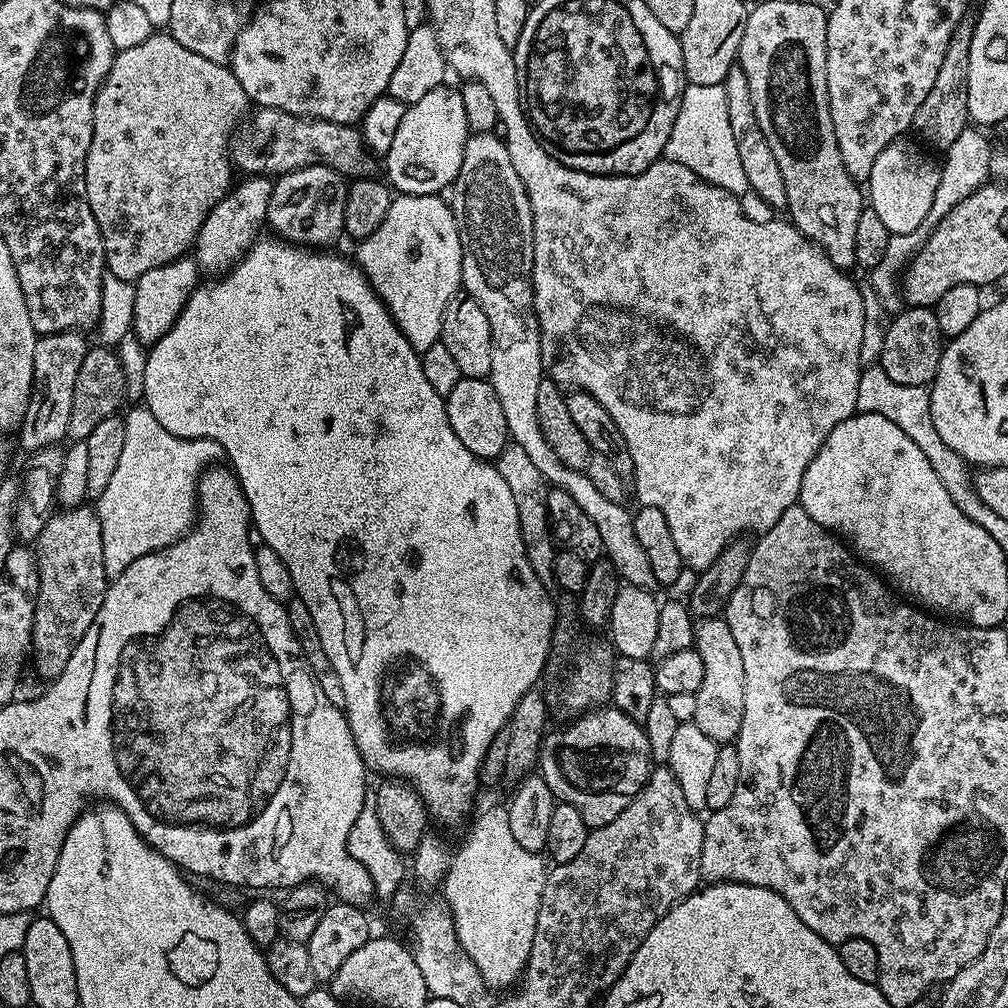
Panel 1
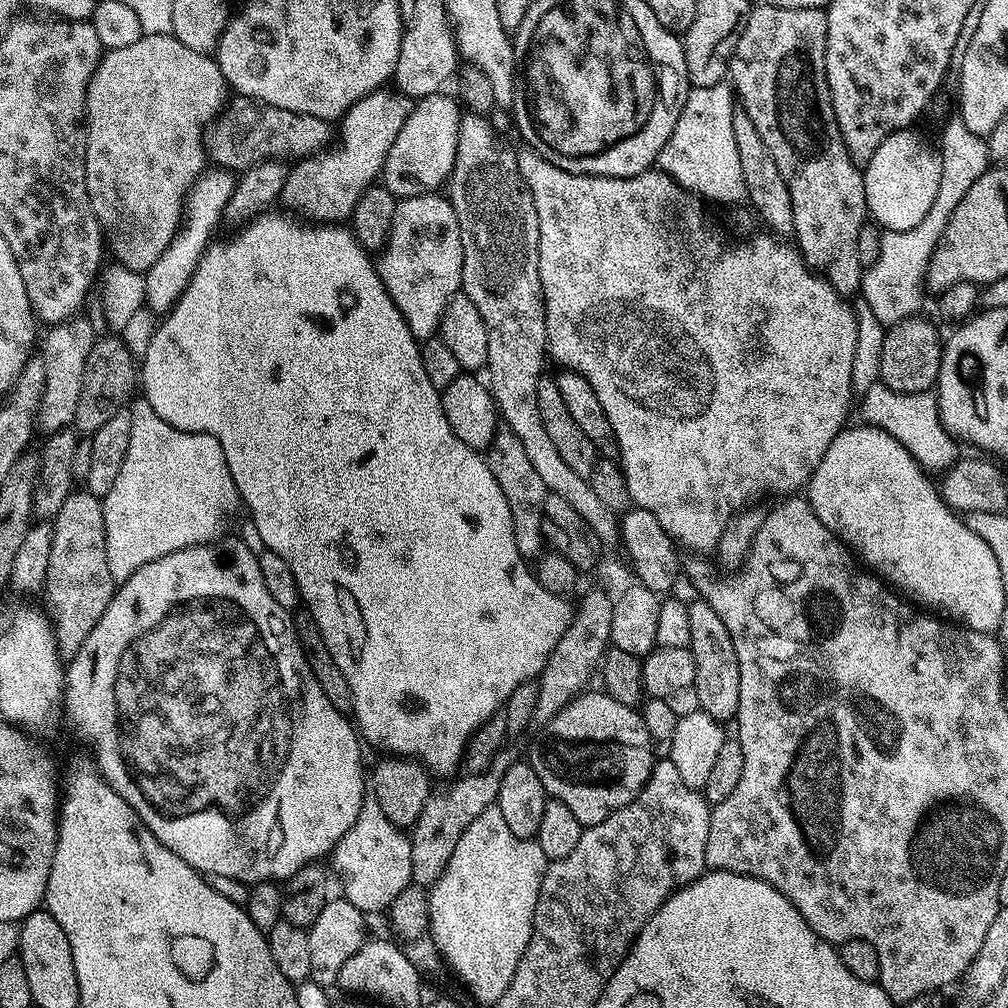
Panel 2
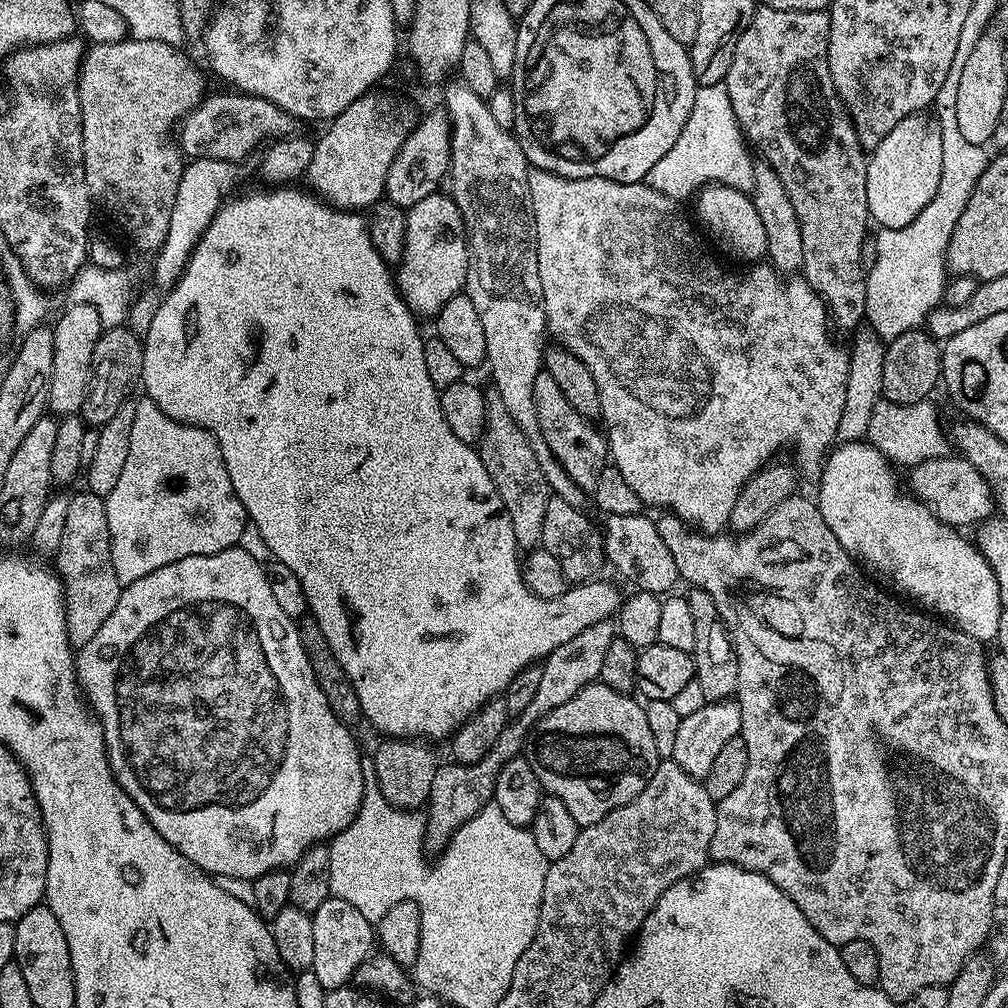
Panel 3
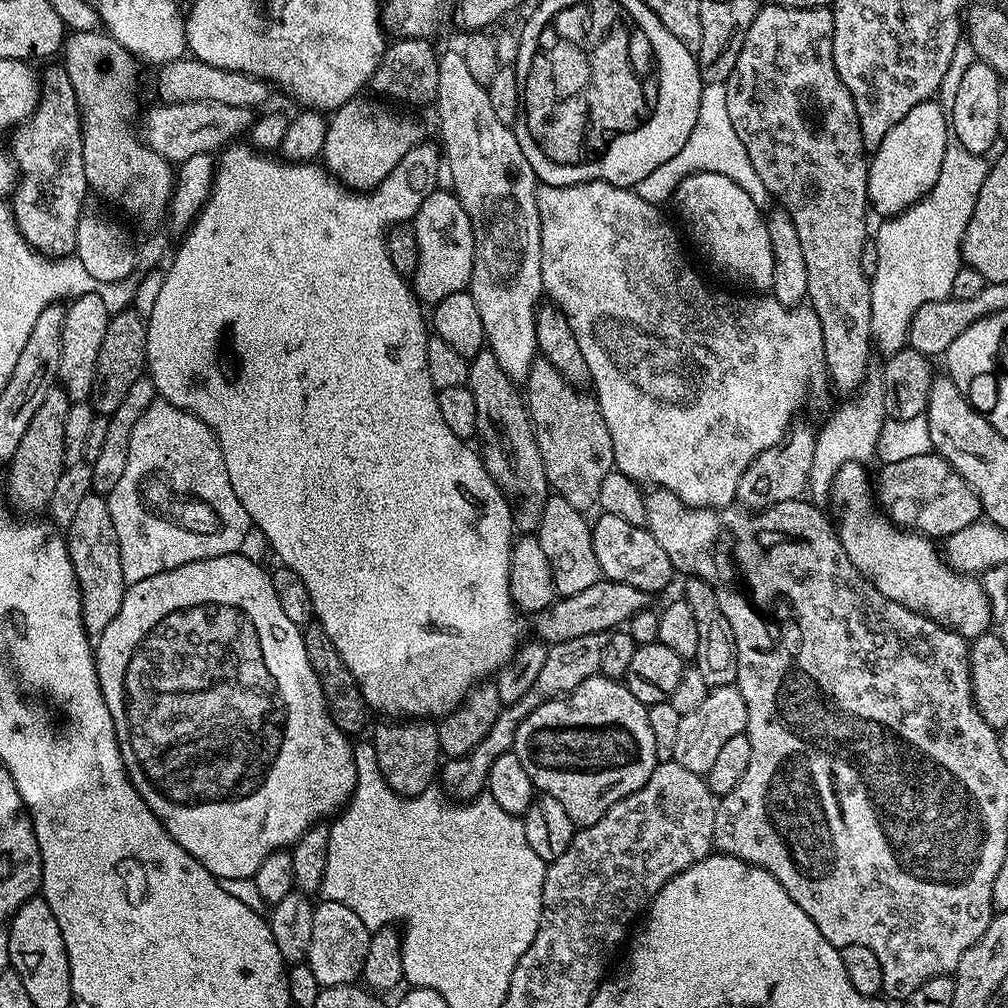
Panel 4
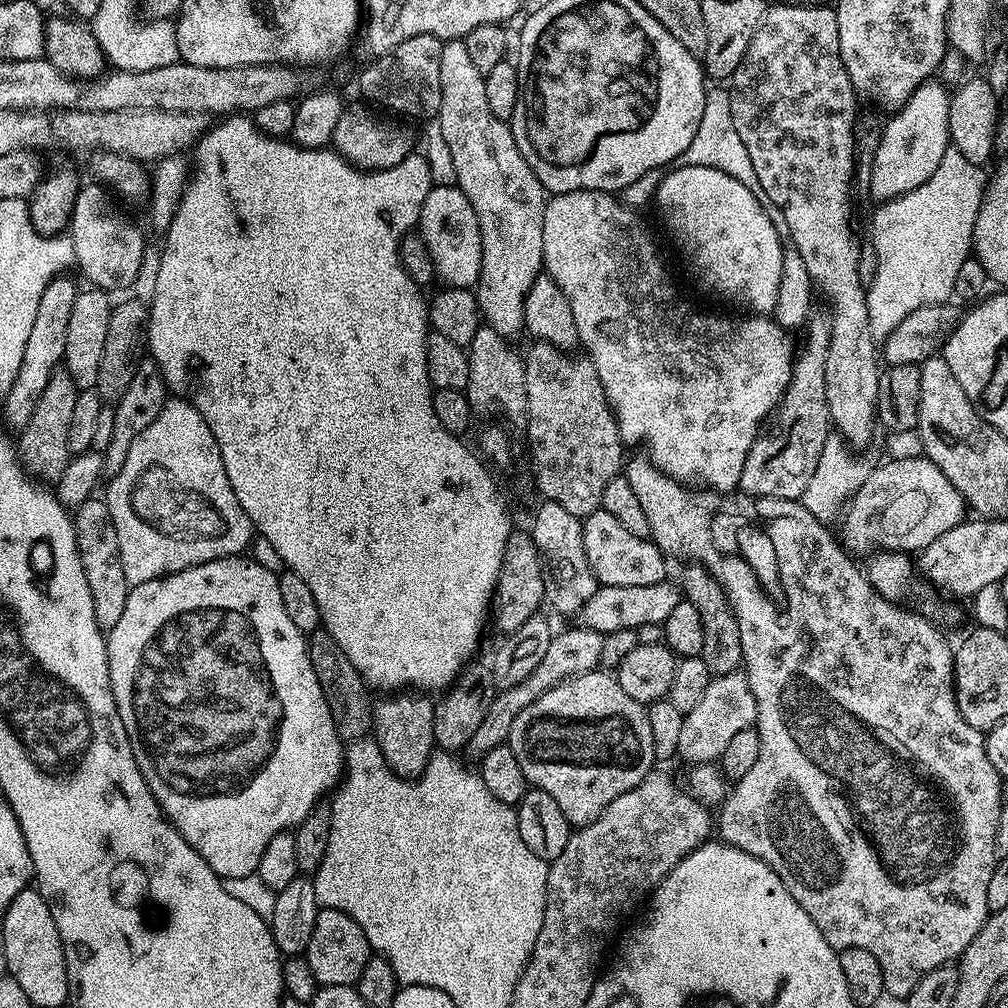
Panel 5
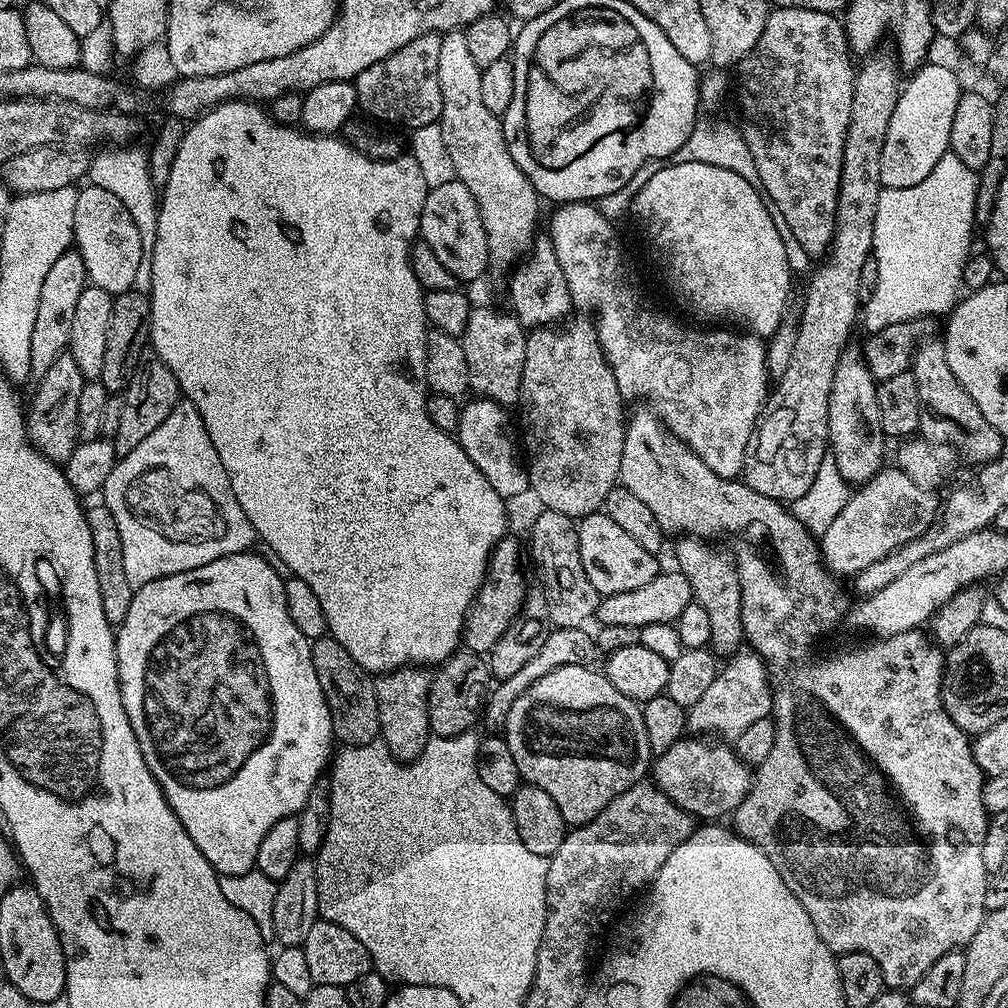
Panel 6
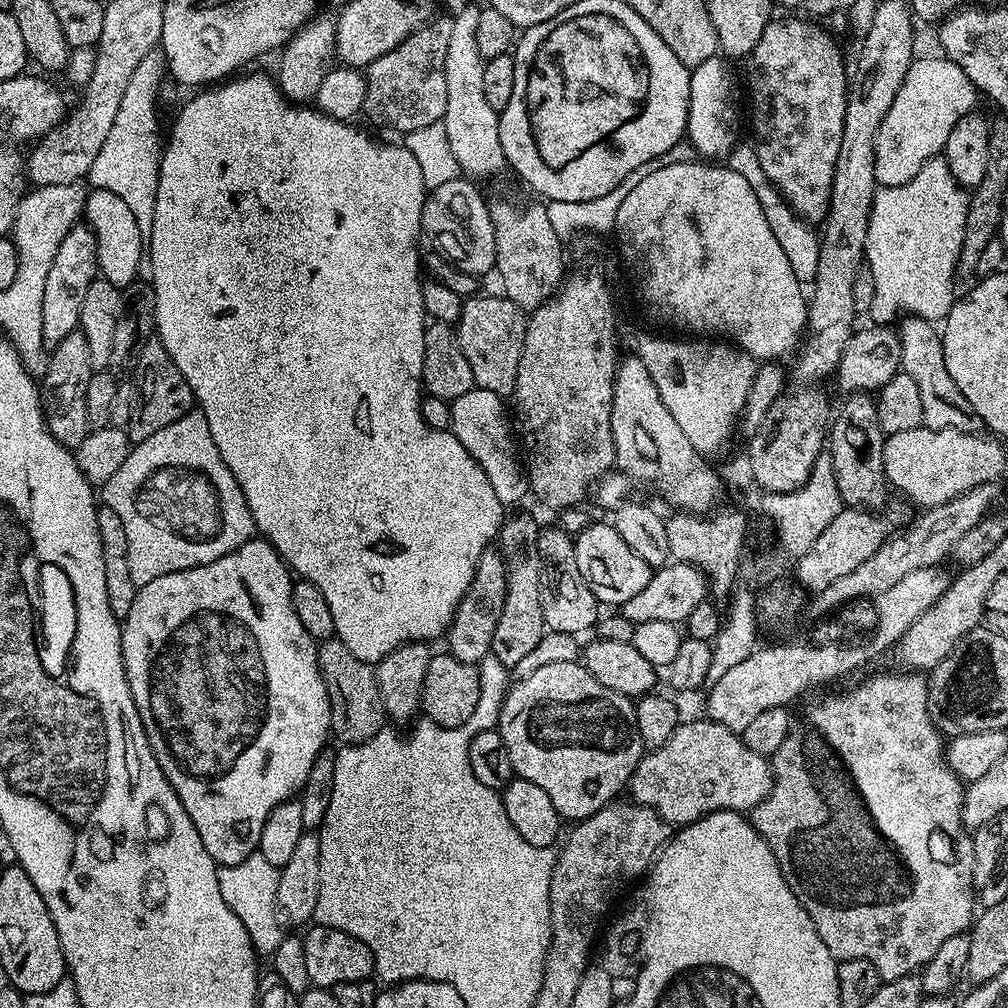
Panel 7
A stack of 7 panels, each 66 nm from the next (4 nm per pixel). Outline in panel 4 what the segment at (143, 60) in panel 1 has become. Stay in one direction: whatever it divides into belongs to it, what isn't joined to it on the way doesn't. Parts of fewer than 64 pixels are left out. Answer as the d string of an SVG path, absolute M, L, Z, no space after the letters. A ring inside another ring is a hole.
M104 30L73 32L62 44L62 66L76 91L82 121L82 166L86 170L86 182L108 204L121 208L136 220L145 220L148 226L156 226L169 211L174 185L174 168L162 154L148 147L139 135L132 133L130 122L136 116L136 64L137 57L123 48Z

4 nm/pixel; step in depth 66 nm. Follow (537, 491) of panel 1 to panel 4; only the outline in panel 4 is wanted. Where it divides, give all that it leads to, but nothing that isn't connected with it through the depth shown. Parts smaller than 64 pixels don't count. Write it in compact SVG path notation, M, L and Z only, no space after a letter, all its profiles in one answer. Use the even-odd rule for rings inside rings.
M490 351L471 357L466 387L474 394L474 407L478 410L478 451L484 457L484 465L494 482L512 507L512 522L520 534L532 534L542 522L542 510L550 495L546 478L546 466L542 466L542 454L538 450L532 421L528 419L525 397L518 389L517 381L510 379L506 370L498 364L498 358Z

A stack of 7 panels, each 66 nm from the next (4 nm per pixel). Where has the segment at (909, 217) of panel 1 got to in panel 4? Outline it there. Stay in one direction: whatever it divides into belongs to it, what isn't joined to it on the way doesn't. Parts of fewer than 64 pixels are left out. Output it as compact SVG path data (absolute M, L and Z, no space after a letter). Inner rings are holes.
M935 99L922 102L902 118L874 149L868 165L868 202L880 218L898 216L916 204L938 182L942 154L950 138L950 120Z

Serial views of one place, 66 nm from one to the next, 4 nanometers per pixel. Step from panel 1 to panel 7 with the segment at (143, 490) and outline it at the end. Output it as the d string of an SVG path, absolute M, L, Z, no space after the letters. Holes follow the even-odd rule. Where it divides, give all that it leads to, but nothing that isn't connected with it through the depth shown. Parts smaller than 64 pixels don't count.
M199 410L187 412L178 422L170 422L170 426L162 426L158 434L150 434L142 442L132 444L128 449L126 462L118 466L114 478L102 485L103 507L114 510L118 518L122 518L122 527L126 529L126 554L130 562L130 578L134 578L137 588L146 586L146 582L154 582L154 578L162 578L162 574L174 574L182 570L197 568L203 564L215 564L218 558L231 556L235 548L242 548L248 541L257 535L256 523L250 514L250 506L246 506L246 498L226 462L222 462L222 454L218 446L214 446L214 438L210 438L210 426L206 426L204 413ZM162 464L186 464L196 466L200 470L206 470L210 478L216 482L216 486L226 492L226 488L232 488L232 500L224 498L230 504L230 510L240 510L240 516L232 516L232 540L216 540L214 544L200 544L200 546L178 546L178 528L170 526L170 516L162 520L148 520L152 516L142 516L132 506L132 496L138 488L138 484L144 480L148 472L152 472L156 466ZM104 492L104 496L103 496ZM168 520L168 522L166 522ZM234 532L236 540L234 540Z

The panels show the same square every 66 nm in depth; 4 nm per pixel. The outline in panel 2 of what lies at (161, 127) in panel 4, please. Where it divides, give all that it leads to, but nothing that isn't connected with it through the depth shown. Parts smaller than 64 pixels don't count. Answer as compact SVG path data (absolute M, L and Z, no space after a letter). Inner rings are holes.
M237 95L225 103L219 116L208 125L202 139L207 159L215 167L243 170L263 160L287 161L288 156L292 156L293 161L298 161L323 152L333 143L334 128L329 121L314 118L314 114L298 114Z

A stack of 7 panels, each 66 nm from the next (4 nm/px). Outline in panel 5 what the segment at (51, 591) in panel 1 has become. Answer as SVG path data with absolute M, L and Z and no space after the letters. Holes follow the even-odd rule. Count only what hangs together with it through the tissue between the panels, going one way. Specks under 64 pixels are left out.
M93 498L76 507L74 523L78 554L90 582L90 594L94 598L94 618L101 630L113 628L118 618L122 618L130 587L122 570L122 554L118 550L118 530L114 530L114 518L110 518L110 510L103 499Z

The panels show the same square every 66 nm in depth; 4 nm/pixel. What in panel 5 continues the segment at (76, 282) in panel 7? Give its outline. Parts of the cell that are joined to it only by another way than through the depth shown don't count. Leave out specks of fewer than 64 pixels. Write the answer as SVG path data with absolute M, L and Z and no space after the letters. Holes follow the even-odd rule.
M61 274L48 283L46 290L42 290L38 314L34 314L34 326L26 341L26 350L22 353L18 378L14 378L14 386L10 386L10 390L2 397L4 420L9 424L9 429L19 430L26 426L26 422L30 422L30 414L34 414L34 406L38 398L42 398L42 390L46 390L50 374L61 367L66 350L66 329L70 326L70 313L78 291L78 285L70 277L71 275Z

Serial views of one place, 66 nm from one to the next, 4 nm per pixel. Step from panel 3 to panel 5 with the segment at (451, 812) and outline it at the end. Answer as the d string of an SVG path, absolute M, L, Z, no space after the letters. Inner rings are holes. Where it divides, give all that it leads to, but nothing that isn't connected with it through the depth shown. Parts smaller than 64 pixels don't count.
M576 626L573 632L564 632L561 636L559 633L558 638L553 638L542 662L538 662L538 668L530 674L530 678L523 679L513 688L497 691L494 702L490 702L490 710L486 710L486 718L482 718L474 738L470 738L467 755L483 758L494 746L505 743L510 734L510 726L514 726L514 718L518 718L518 714L522 714L522 710L526 710L526 706L530 706L530 702L534 702L534 698L540 698L546 690L561 684L571 676L597 671L601 667L603 641L604 636L601 633L590 632L583 626Z

